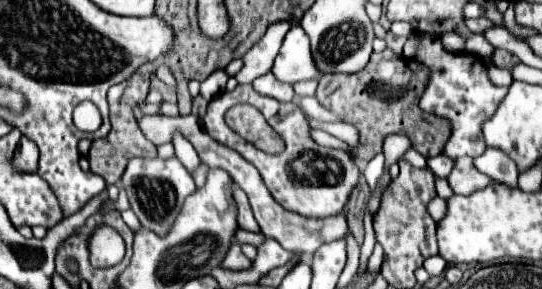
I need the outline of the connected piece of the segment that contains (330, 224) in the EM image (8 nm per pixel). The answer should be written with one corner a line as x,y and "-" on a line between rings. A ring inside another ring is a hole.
194,114
176,117
142,116
142,118
138,120
138,126
140,126
140,130
144,132
144,136
146,136
150,142
154,142
156,146
160,146
160,144
164,144
164,142
170,142
172,132
176,132
176,130
182,132
182,134
192,142
192,146
196,148
196,152
198,152
198,156
200,156
200,160
202,160
204,164
208,164
210,168
224,168
224,170
232,176
234,184
240,186
240,188
246,192
246,196
248,196
248,200
250,200
250,206
252,206
252,210
254,210
254,218
256,218
256,222
258,222
260,228
262,228
262,234
264,234
266,238
276,240
282,248
292,250
292,252
298,250
298,252
302,252
302,254
306,254
306,256
312,256
322,244
332,242
332,240
338,240
340,236
346,236
346,232
348,232
348,226
346,226
346,208
344,208
340,214
328,216
328,218
304,218
304,216
300,216
300,214
296,214
296,212
284,210
280,204
276,204
276,200
272,198
272,194
268,192
268,188
264,188
264,182
262,182
260,174
256,172
256,168
254,168
252,164
248,164
238,152
232,152
232,148
226,148
226,146
218,144
216,140
212,140
212,138
204,132
204,128
202,128
198,116
194,116

